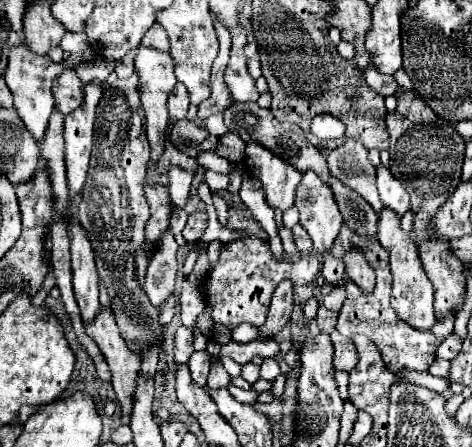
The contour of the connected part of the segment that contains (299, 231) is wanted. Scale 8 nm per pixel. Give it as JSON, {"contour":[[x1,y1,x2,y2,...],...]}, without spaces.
{"contour":[[296,224,296,226,292,228,292,232,294,232,294,242,296,242,298,250,300,250,300,252,310,252,313,248,313,243,312,240,310,240,310,236,308,236,308,232,302,228,302,224]]}

